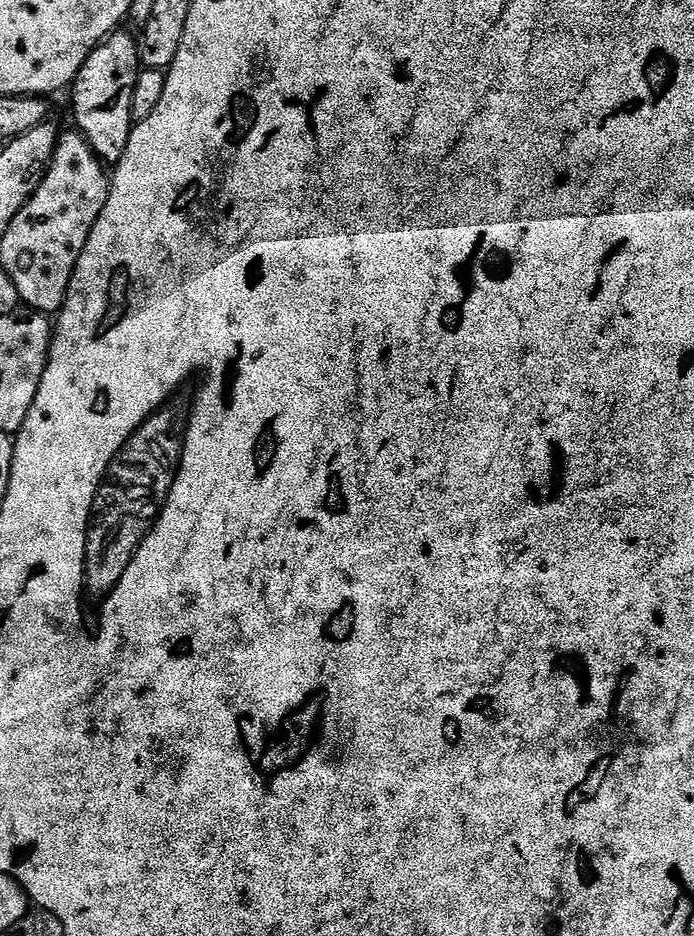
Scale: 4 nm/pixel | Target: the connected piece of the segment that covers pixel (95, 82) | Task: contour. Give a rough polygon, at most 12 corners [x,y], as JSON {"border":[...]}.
{"border":[[113,32],[70,88],[75,125],[115,164],[134,127],[137,37]]}

